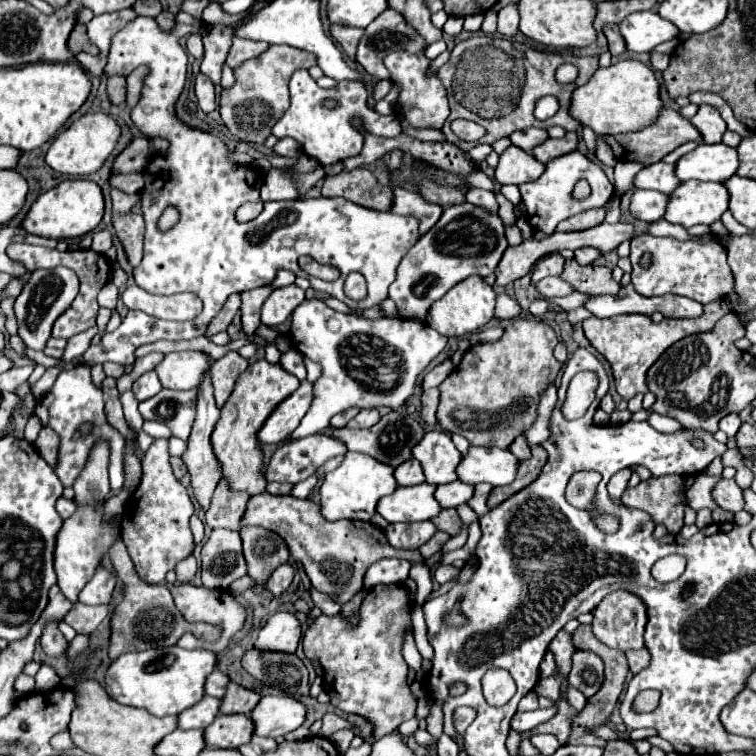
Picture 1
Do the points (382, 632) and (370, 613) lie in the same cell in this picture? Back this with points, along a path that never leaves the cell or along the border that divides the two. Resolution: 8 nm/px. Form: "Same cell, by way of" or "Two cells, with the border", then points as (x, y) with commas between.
Same cell, by way of (378, 623)

